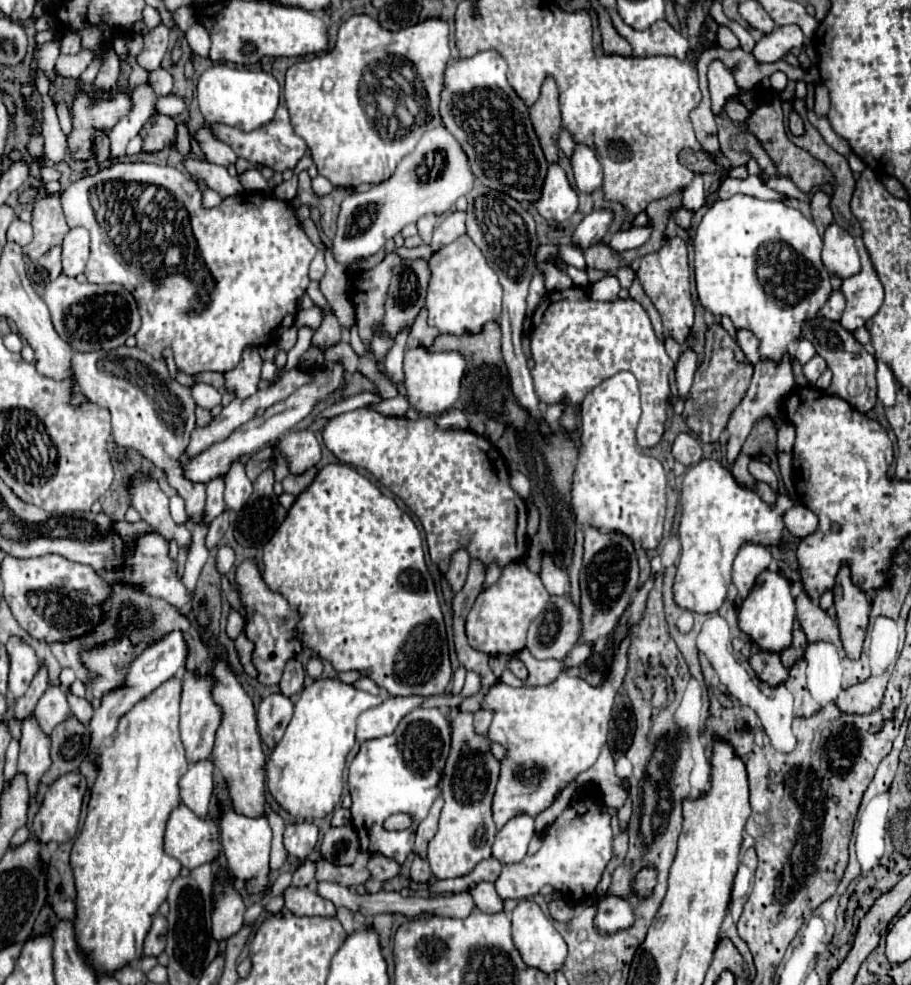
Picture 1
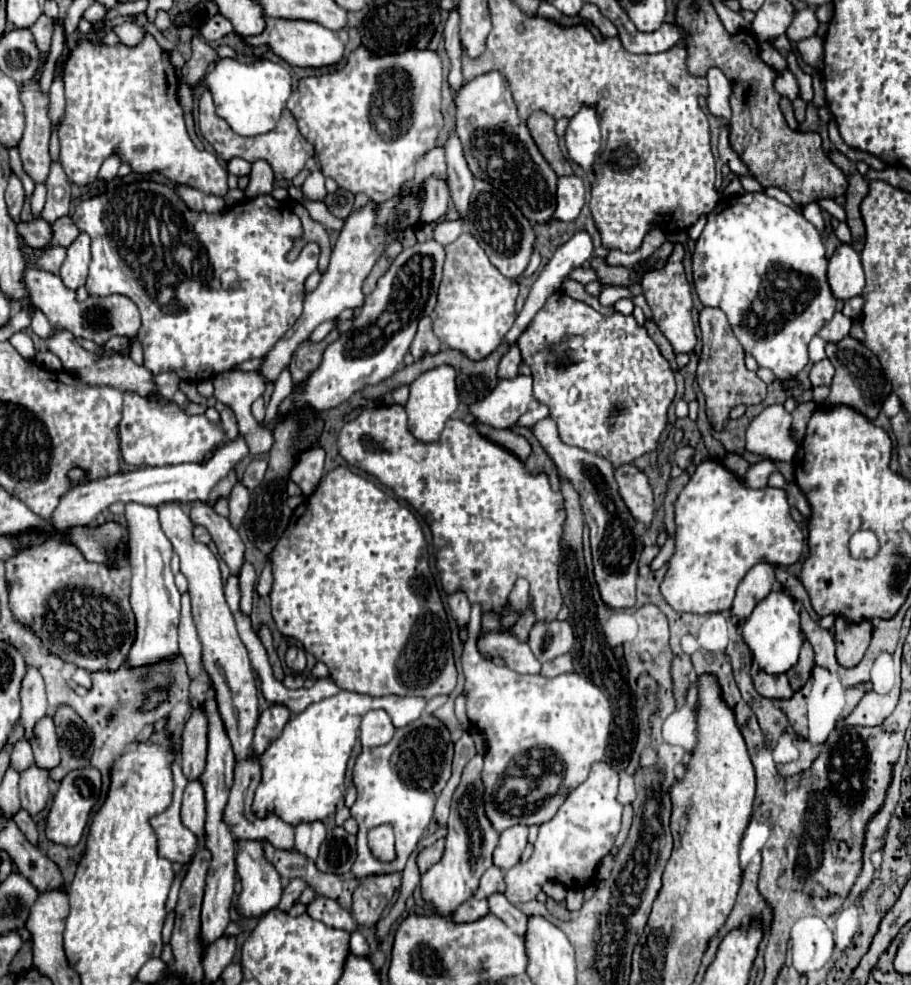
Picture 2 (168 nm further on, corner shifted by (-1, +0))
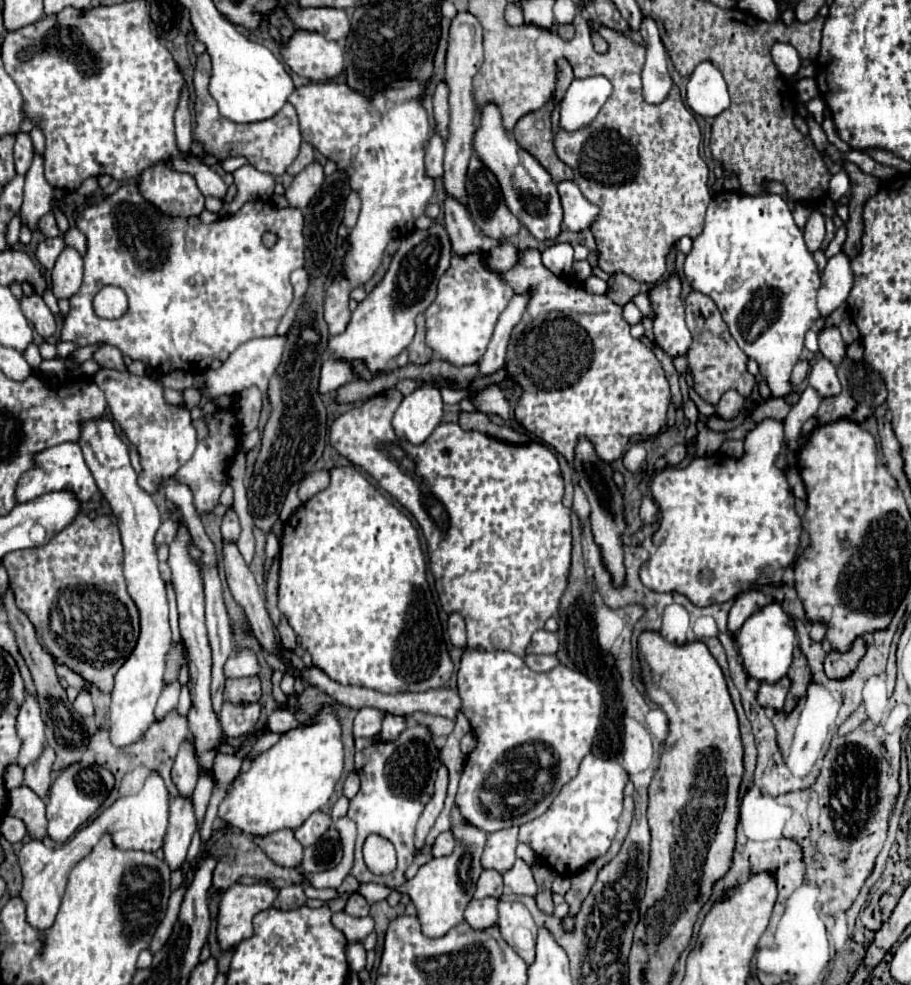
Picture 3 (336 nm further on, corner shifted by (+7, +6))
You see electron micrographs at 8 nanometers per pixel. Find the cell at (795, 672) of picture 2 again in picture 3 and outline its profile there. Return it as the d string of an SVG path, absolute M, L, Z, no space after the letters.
M798 653L798 655L794 657L794 661L792 661L790 669L788 669L788 677L790 677L792 685L790 685L790 691L788 691L788 697L786 697L784 713L790 713L790 711L796 707L798 699L806 693L806 687L808 687L810 679L812 679L808 661L806 661L806 657L804 657L802 653Z

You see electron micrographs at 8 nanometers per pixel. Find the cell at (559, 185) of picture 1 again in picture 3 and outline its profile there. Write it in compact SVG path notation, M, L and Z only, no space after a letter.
M560 181L558 195L564 209L564 225L570 231L582 231L590 227L590 223L598 215L598 207L594 207L582 197L578 185L574 181Z

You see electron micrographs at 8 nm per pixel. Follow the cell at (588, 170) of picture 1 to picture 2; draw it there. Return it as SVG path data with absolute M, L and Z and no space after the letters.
M582 105L570 119L566 129L566 147L570 159L574 159L582 169L592 171L594 157L600 149L600 121L594 105Z

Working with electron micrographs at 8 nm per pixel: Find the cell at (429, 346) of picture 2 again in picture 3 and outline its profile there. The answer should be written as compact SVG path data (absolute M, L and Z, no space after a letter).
M424 315L416 317L416 335L414 341L408 345L408 353L410 363L428 363L432 359L432 351L424 339Z

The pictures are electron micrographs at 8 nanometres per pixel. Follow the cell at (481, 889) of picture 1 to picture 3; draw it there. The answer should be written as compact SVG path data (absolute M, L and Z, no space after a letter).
M498 901L498 925L506 943L526 961L534 961L534 945L538 927L530 911L522 903Z

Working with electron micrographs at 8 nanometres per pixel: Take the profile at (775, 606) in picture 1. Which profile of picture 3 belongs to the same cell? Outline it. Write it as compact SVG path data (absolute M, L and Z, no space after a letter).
M768 603L766 607L752 613L744 621L740 631L736 633L736 645L738 645L738 653L744 661L744 667L750 677L754 677L758 681L776 683L778 679L782 679L786 675L786 671L792 663L794 647L796 647L796 633L794 633L792 617L782 609L782 605Z

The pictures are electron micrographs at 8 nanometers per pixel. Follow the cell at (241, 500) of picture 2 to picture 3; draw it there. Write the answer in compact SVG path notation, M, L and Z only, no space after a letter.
M228 507L226 515L222 517L222 537L226 541L236 541L240 535L240 523L238 523L238 515L234 511L234 507Z

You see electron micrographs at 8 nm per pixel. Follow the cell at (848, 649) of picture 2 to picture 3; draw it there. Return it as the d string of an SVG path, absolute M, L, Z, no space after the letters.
M856 637L850 651L846 653L840 653L840 651L830 651L826 655L826 661L824 661L824 671L828 677L832 679L844 679L852 673L852 669L858 665L858 661L862 659L862 655L866 653L866 643L862 637Z

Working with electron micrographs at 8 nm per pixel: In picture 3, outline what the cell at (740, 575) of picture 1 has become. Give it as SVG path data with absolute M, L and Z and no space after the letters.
M748 589L744 593L740 593L734 599L734 605L730 609L730 617L728 617L728 627L732 633L738 631L738 627L742 627L742 623L754 613L758 611L758 607L762 607L762 603L768 603L768 599L764 597L764 593L760 593L758 589Z

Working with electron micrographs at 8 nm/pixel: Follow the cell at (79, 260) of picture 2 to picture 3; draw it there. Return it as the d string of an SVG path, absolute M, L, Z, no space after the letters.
M64 247L52 269L52 293L56 295L56 299L70 299L82 285L82 273L82 255L74 247Z

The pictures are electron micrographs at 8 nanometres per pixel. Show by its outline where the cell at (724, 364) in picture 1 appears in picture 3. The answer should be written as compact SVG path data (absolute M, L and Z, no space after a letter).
M692 291L686 297L686 325L692 333L688 361L690 361L690 371L694 377L696 393L710 405L718 405L720 397L730 389L736 389L742 397L750 397L756 387L756 377L746 371L748 357L734 343L732 335L728 333L728 327L722 321L722 315L720 315L716 303L710 297L706 297L698 291Z

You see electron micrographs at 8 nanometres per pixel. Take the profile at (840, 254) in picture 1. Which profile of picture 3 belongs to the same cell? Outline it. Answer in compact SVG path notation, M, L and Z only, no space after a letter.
M838 253L828 259L826 269L822 271L822 285L818 289L818 309L822 315L830 315L840 307L854 287L854 271L850 259L844 253Z

